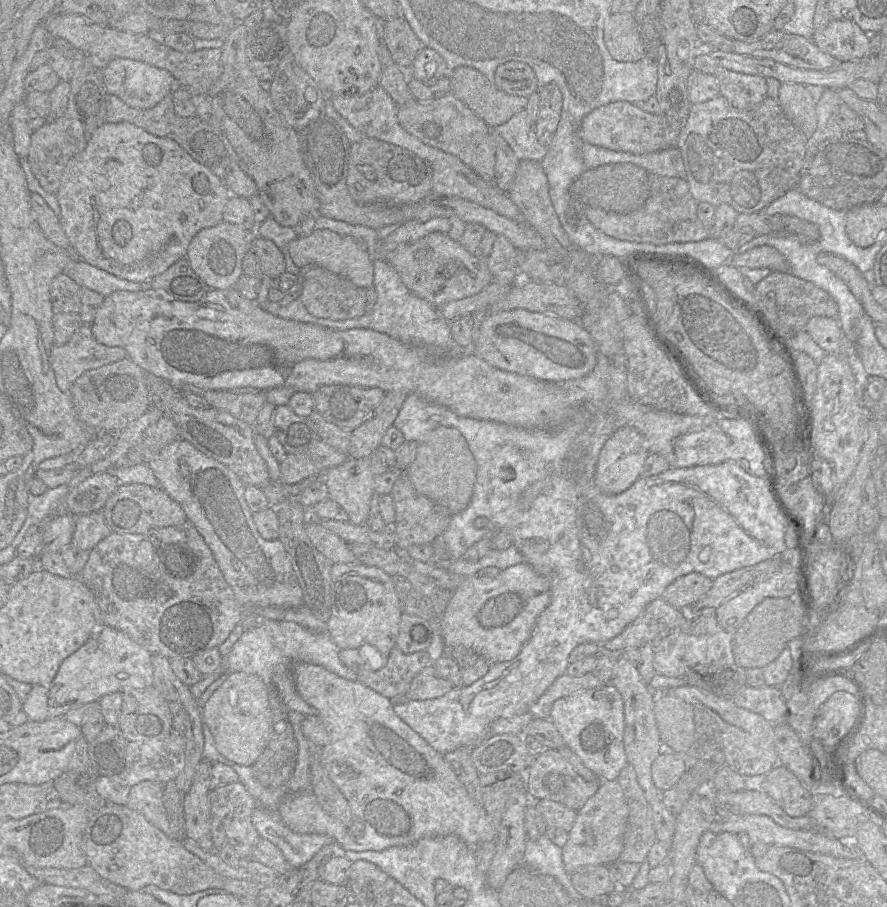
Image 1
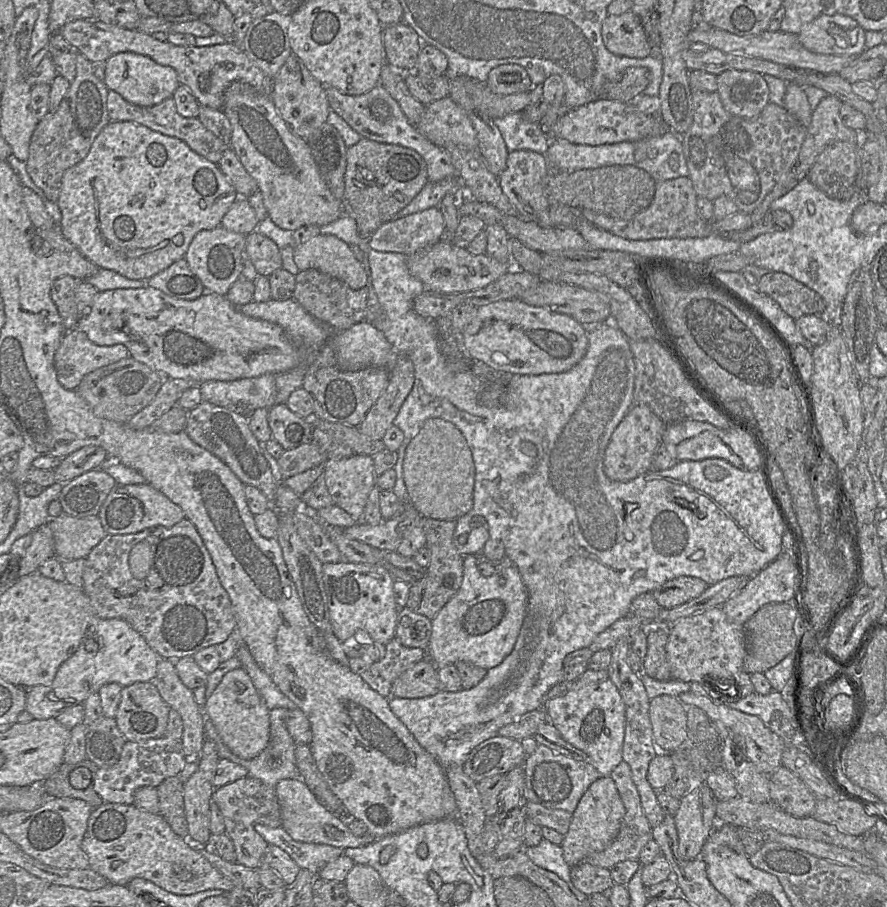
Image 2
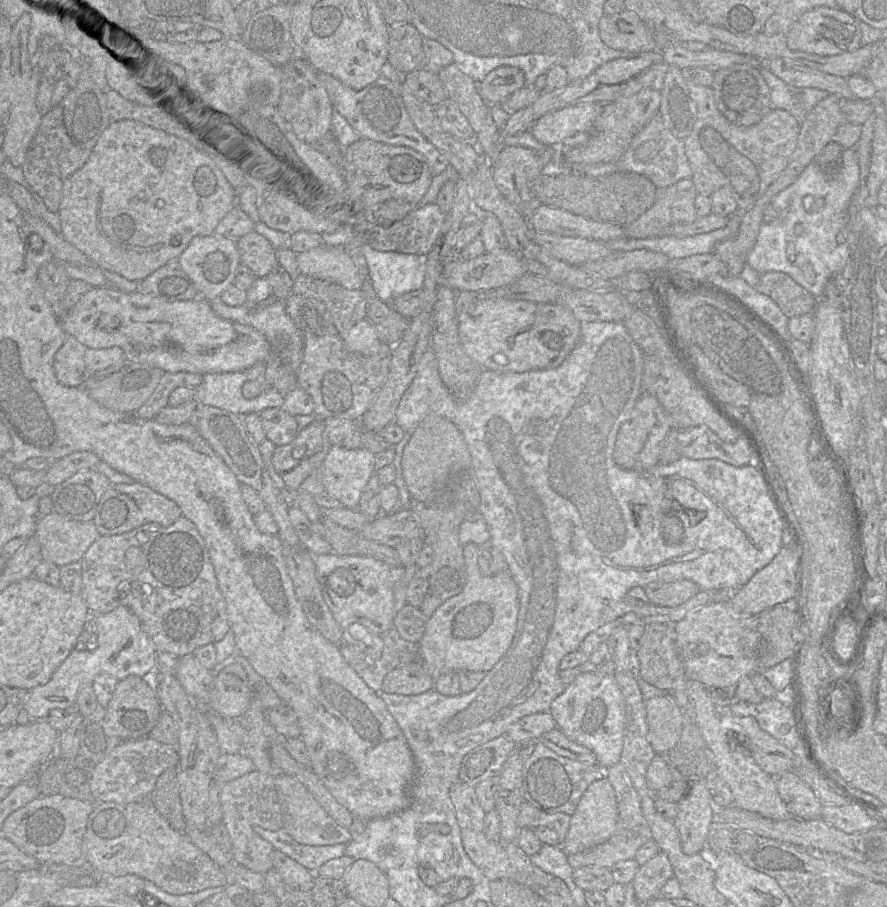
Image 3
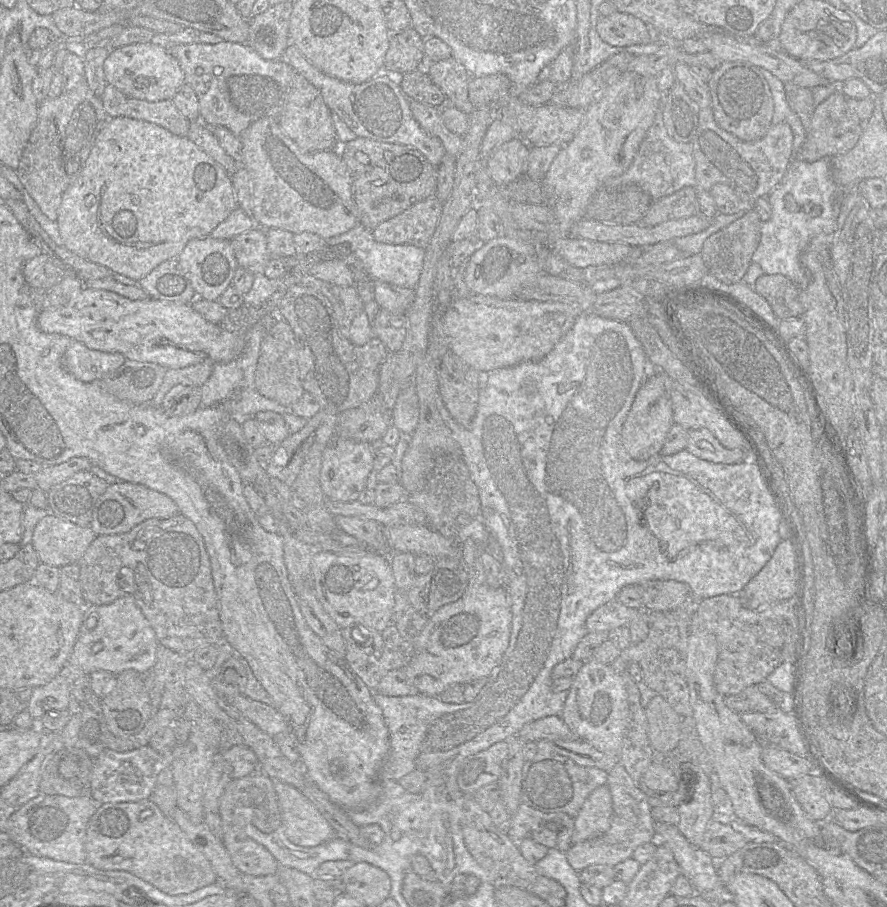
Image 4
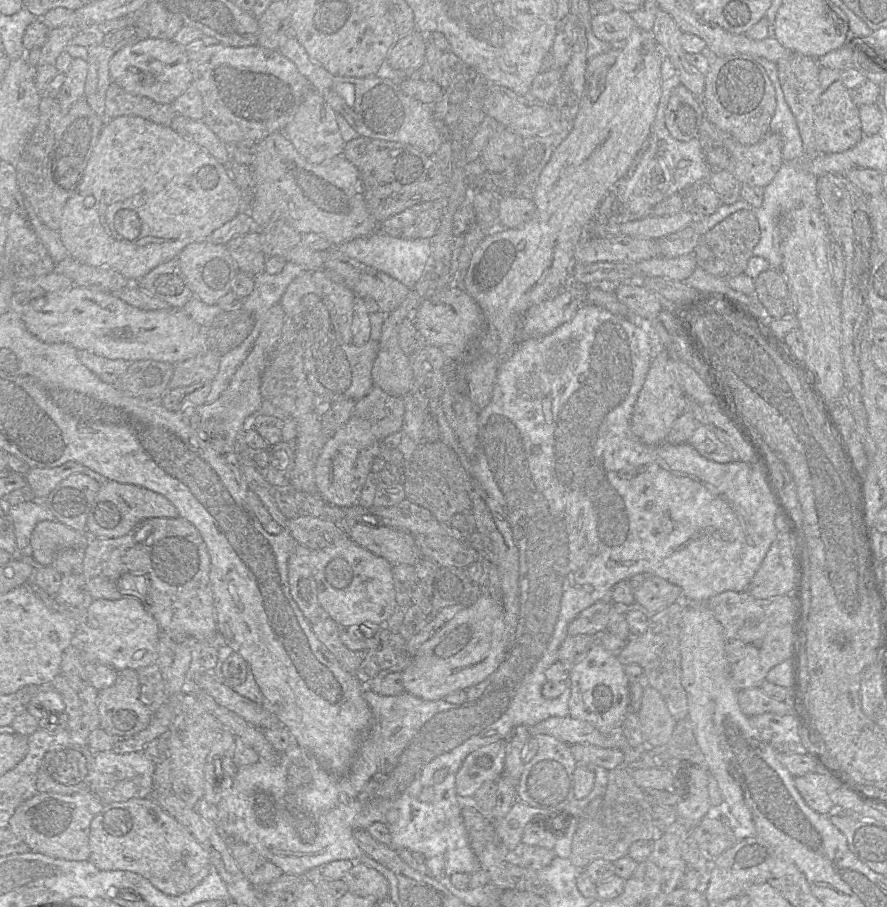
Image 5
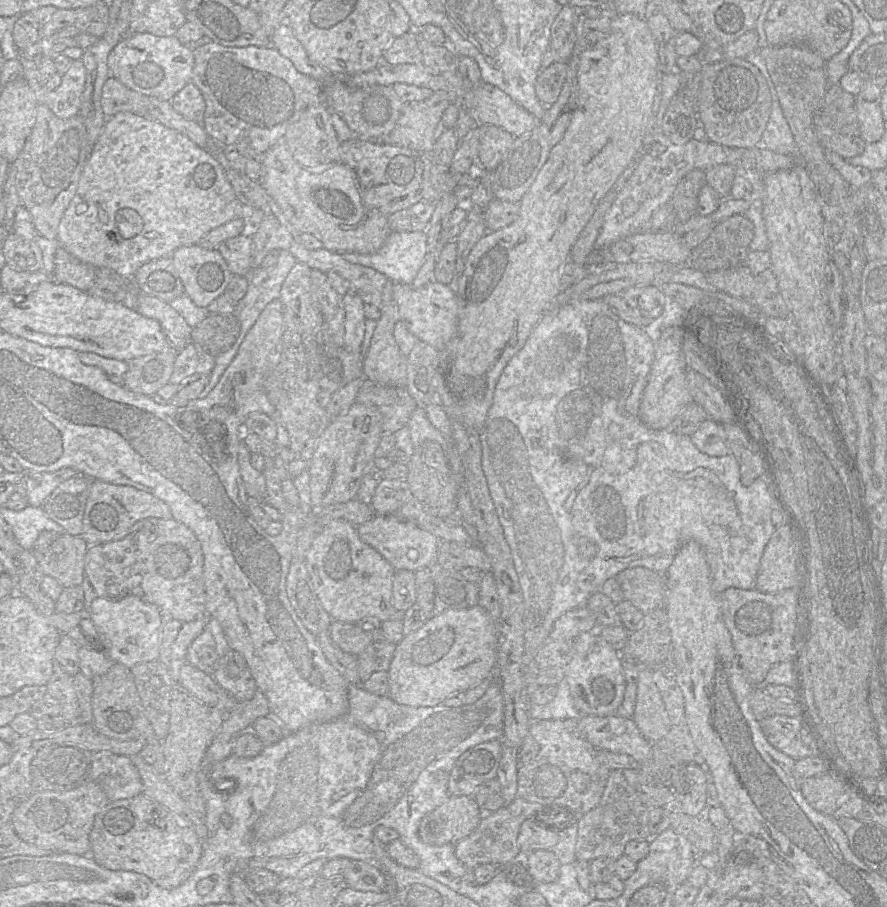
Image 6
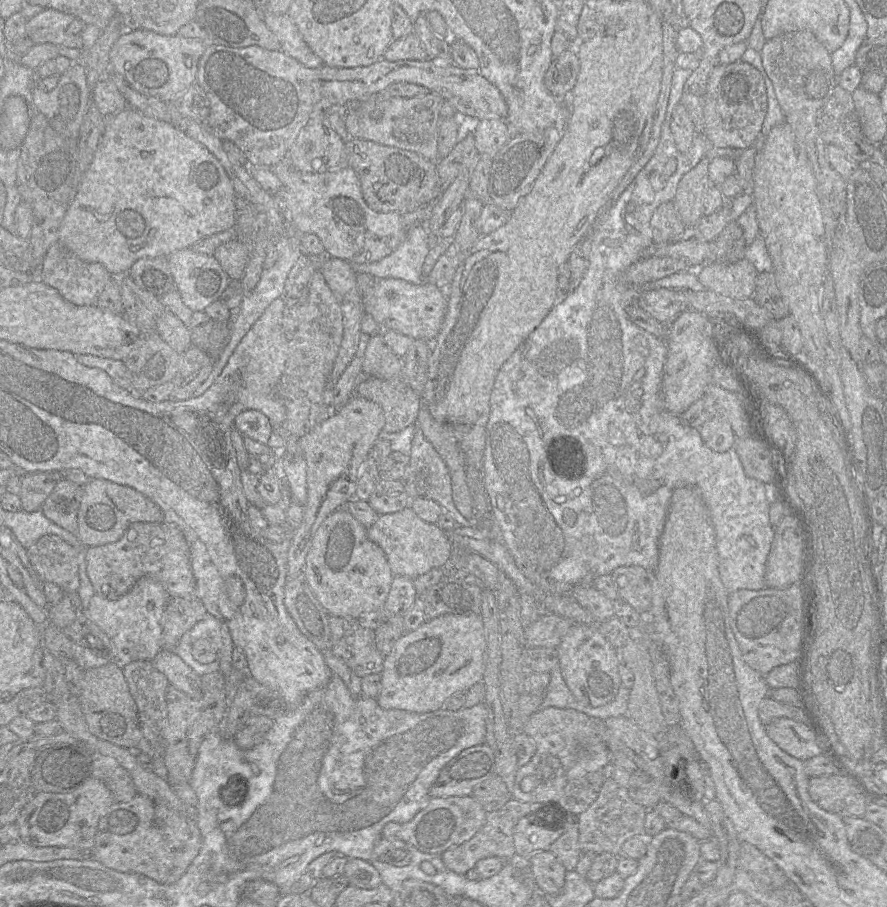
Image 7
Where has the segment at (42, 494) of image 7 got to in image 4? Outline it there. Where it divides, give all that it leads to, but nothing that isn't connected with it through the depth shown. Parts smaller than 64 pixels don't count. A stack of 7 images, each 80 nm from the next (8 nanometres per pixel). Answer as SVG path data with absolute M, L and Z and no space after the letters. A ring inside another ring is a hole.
M73 457L66 462L54 466L46 466L34 474L37 487L48 492L52 487L73 476L79 471L89 471L93 466L84 457Z

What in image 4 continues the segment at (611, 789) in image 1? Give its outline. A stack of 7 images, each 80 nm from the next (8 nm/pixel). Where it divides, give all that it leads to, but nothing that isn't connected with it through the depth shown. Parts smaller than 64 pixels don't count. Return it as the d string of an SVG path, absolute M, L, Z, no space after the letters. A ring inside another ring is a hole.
M608 785L594 789L575 818L572 844L597 838L607 832L612 813L612 797Z

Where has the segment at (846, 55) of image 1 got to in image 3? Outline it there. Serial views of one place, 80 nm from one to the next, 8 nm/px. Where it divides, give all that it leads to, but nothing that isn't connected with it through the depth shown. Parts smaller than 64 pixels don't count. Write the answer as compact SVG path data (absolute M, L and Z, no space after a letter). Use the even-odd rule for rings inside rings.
M820 6L802 14L786 33L787 46L791 50L820 56L851 53L861 47L861 29L856 19L840 8Z

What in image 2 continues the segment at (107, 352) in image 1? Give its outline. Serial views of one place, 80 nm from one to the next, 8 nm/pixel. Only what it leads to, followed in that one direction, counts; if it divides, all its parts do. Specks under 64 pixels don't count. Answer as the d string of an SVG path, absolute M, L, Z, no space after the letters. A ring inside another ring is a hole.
M74 328L68 331L54 355L57 379L67 390L76 390L88 373L130 357L126 346L99 346L86 333Z

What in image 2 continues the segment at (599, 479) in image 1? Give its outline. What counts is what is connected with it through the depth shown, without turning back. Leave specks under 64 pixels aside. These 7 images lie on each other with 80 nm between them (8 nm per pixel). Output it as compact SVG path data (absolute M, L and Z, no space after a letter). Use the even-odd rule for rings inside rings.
M634 404L613 432L603 461L603 471L612 481L628 482L650 471L653 455L662 443L664 422L643 404Z

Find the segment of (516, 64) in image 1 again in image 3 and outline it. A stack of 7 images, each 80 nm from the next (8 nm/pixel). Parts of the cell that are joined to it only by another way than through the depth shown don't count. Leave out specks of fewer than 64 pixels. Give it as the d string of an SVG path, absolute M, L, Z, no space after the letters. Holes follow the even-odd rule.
M501 66L492 70L478 84L482 100L489 106L500 105L507 97L525 87L525 75L522 70Z

